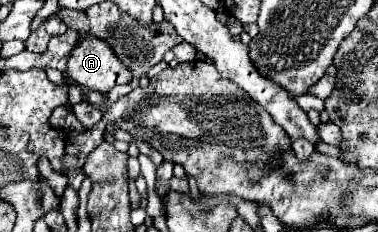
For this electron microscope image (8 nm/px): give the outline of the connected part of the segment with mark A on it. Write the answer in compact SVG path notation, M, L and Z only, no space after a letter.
M78 32L78 42L68 54L66 76L82 88L106 94L116 84L128 84L132 70L116 58L108 42L90 32Z

